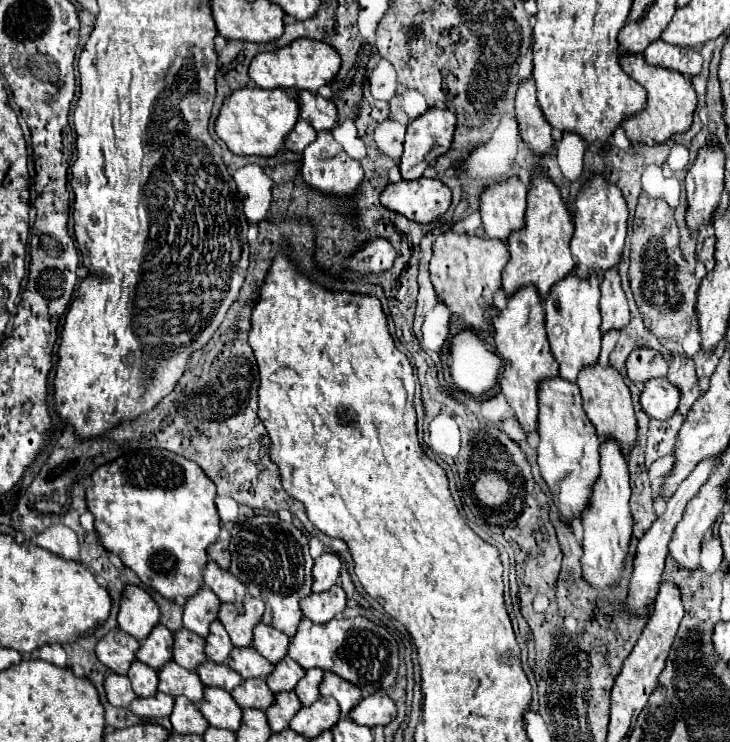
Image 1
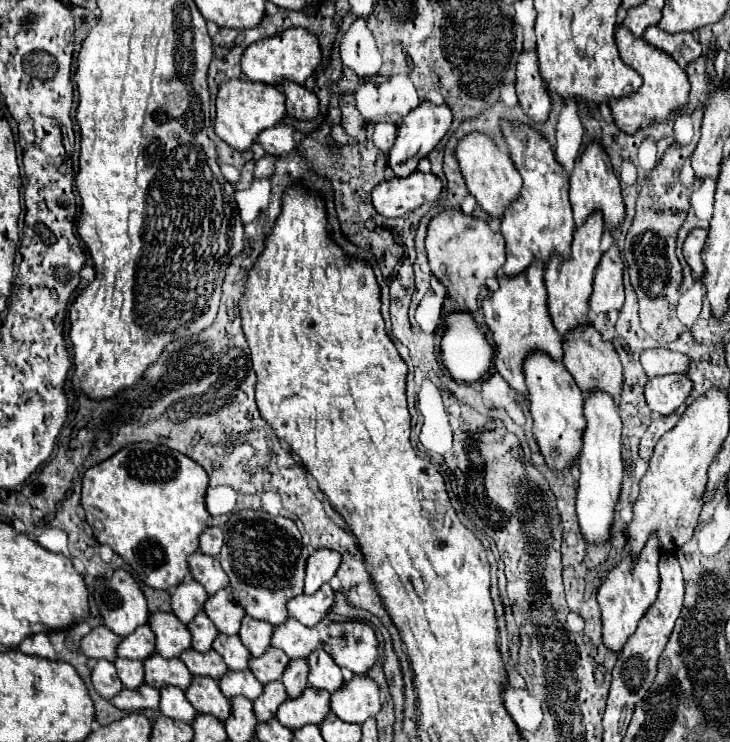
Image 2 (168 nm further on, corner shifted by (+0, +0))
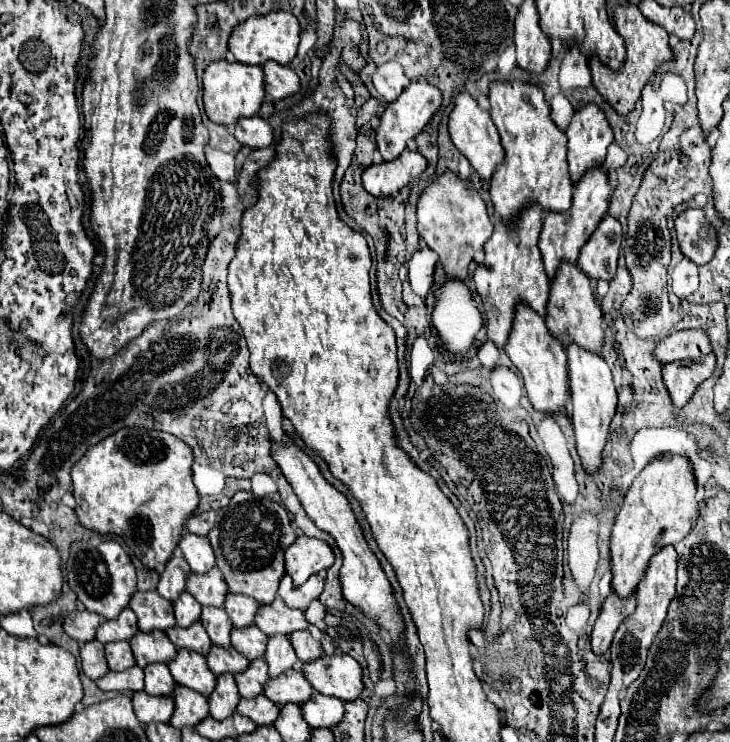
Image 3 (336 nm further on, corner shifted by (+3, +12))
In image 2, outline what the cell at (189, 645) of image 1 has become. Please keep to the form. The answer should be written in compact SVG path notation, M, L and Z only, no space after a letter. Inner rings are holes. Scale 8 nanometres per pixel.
M154 612L148 620L150 630L156 636L156 652L164 658L176 658L190 646L190 632L188 628L176 620L174 614L168 612Z

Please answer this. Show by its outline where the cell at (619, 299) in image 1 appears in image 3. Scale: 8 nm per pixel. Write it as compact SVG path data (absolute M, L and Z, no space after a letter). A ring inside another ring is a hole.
M605 216L593 236L587 240L585 248L581 248L577 266L591 280L607 280L611 282L617 272L617 256L619 246L623 242L621 224L613 216Z

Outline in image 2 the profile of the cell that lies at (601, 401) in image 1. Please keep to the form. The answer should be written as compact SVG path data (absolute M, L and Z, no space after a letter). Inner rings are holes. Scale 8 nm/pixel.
M588 322L584 326L574 326L572 332L568 332L568 336L564 338L562 348L564 348L562 364L574 376L574 380L582 392L590 392L590 388L600 388L600 390L612 394L616 400L620 398L622 364L618 360L618 354L614 350L612 342L604 340L592 322Z

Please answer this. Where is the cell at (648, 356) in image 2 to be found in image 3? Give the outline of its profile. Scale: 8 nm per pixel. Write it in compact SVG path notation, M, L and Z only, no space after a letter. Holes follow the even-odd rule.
M681 330L657 342L651 354L659 362L675 362L675 360L697 360L709 352L711 352L711 344L705 332Z

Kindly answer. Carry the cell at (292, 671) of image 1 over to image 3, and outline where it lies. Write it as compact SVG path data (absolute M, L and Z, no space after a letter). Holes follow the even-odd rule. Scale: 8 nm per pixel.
M253 624L249 628L243 630L233 630L231 634L231 644L237 652L241 652L247 660L257 660L265 656L265 644L267 644L267 636Z

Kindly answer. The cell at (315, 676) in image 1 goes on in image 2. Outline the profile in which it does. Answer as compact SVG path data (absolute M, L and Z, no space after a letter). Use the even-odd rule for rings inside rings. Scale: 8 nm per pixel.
M290 660L288 668L284 670L284 676L282 676L282 684L286 688L288 698L300 696L300 692L308 686L306 680L308 680L306 660Z

